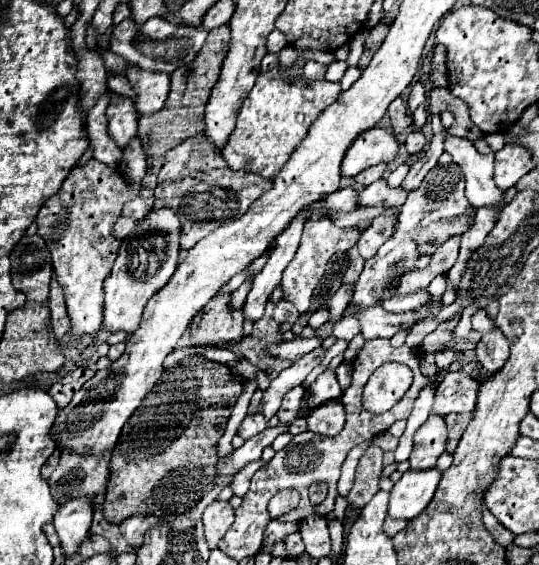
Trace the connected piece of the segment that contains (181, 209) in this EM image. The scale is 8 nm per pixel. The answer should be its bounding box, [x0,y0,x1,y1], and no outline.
[155,134,273,250]

